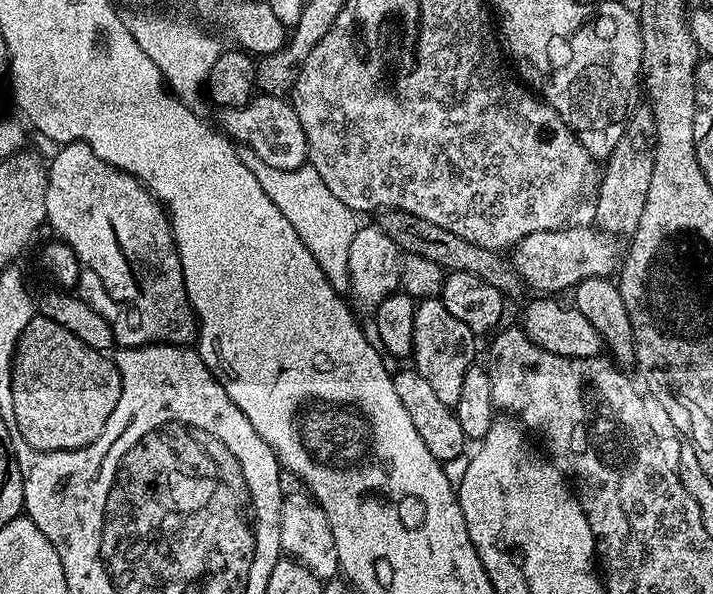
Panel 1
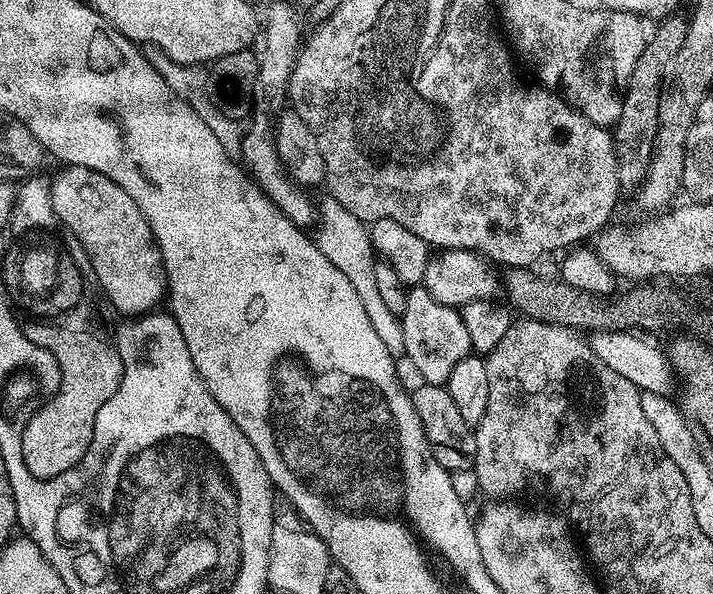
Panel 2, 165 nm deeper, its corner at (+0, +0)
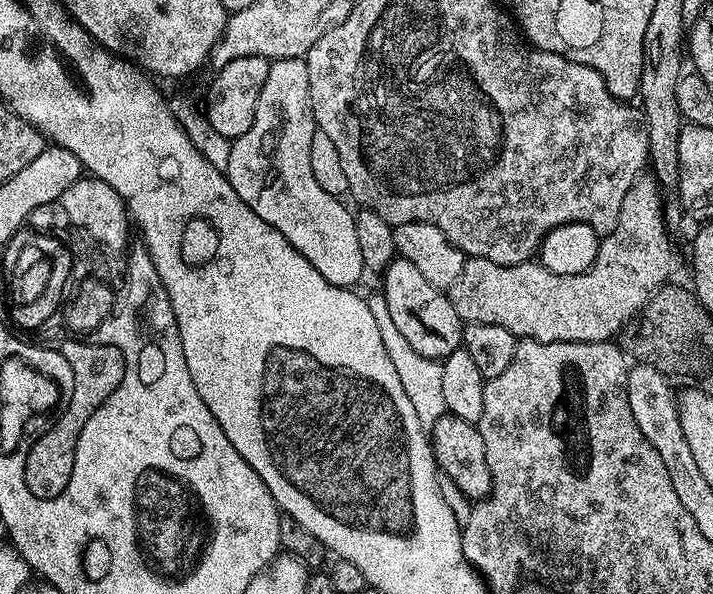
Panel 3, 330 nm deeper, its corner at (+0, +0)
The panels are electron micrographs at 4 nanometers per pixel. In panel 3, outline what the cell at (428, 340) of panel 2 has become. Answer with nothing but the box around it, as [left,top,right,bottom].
[382,258,462,362]

